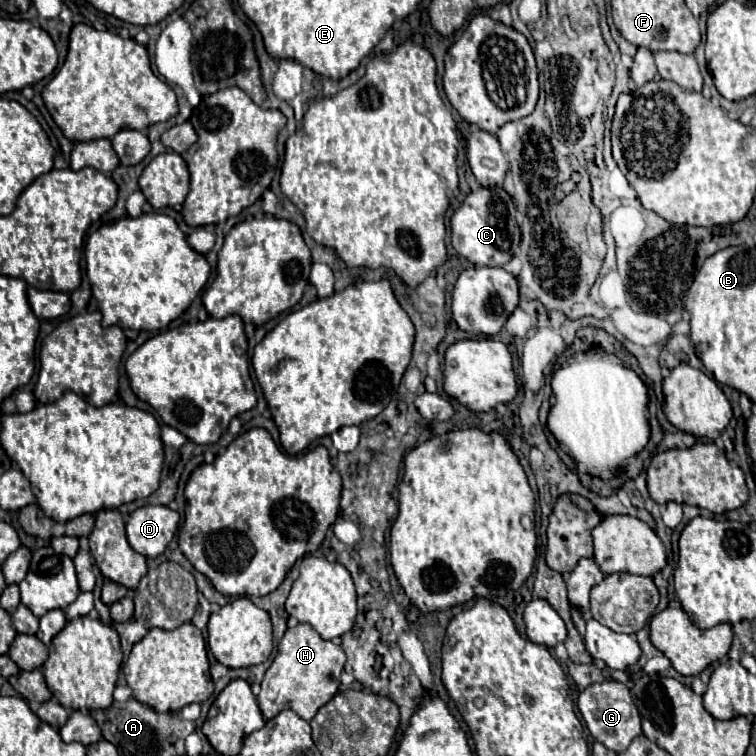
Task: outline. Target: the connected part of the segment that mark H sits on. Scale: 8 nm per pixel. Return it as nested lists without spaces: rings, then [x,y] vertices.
[[[308,623],[296,625],[284,633],[278,643],[278,655],[268,667],[262,691],[258,695],[260,711],[266,719],[276,717],[284,709],[292,709],[298,717],[310,721],[322,705],[326,705],[340,687],[340,673],[346,655],[340,645],[324,641]]]

